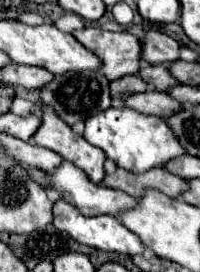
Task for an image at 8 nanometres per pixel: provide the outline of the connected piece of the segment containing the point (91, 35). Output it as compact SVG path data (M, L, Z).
M95 26L75 30L73 36L101 60L99 72L105 78L115 80L127 74L137 74L141 52L137 36L129 32L107 32Z

